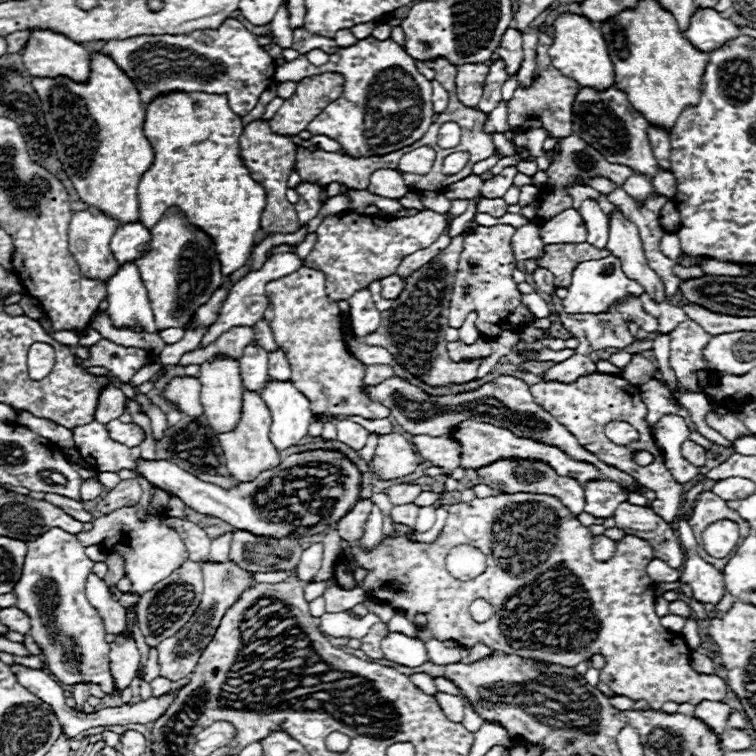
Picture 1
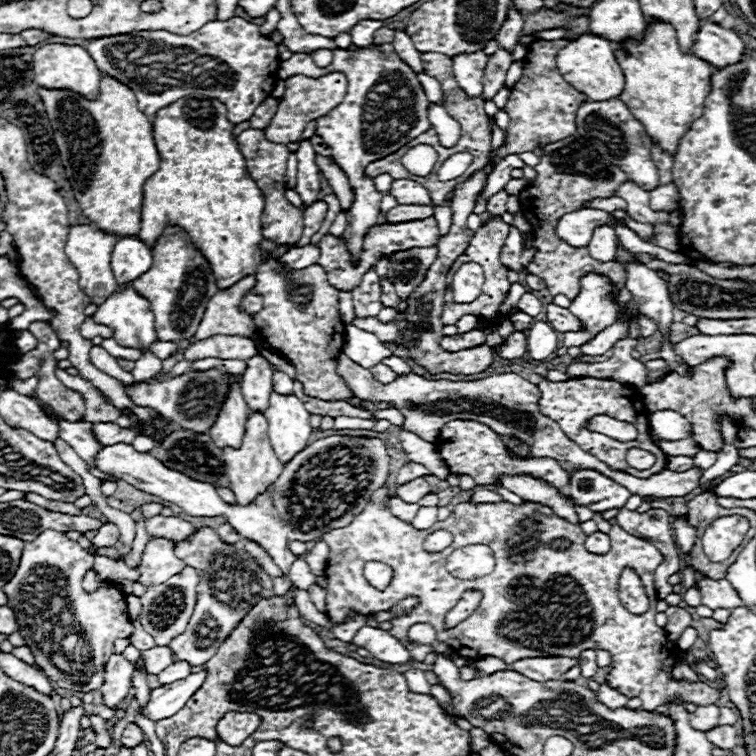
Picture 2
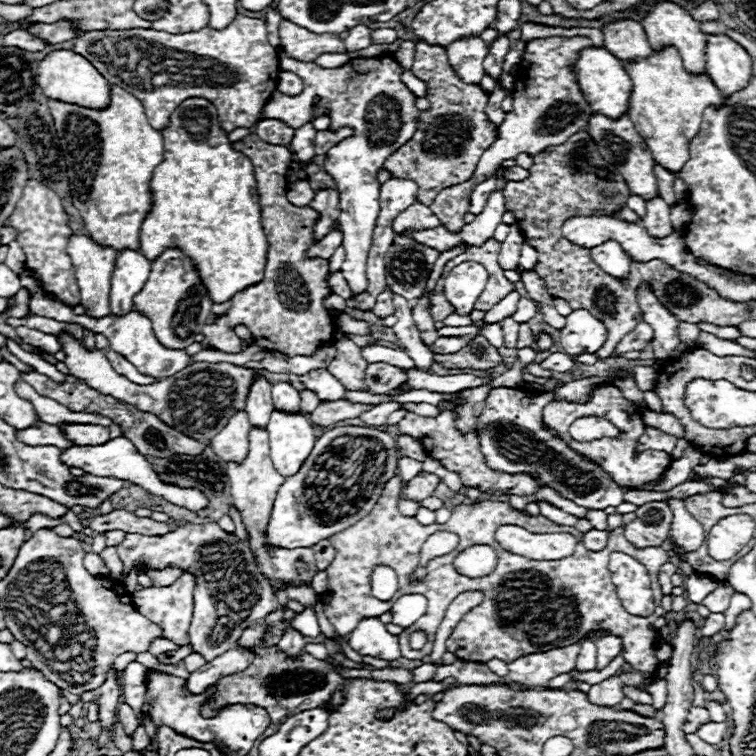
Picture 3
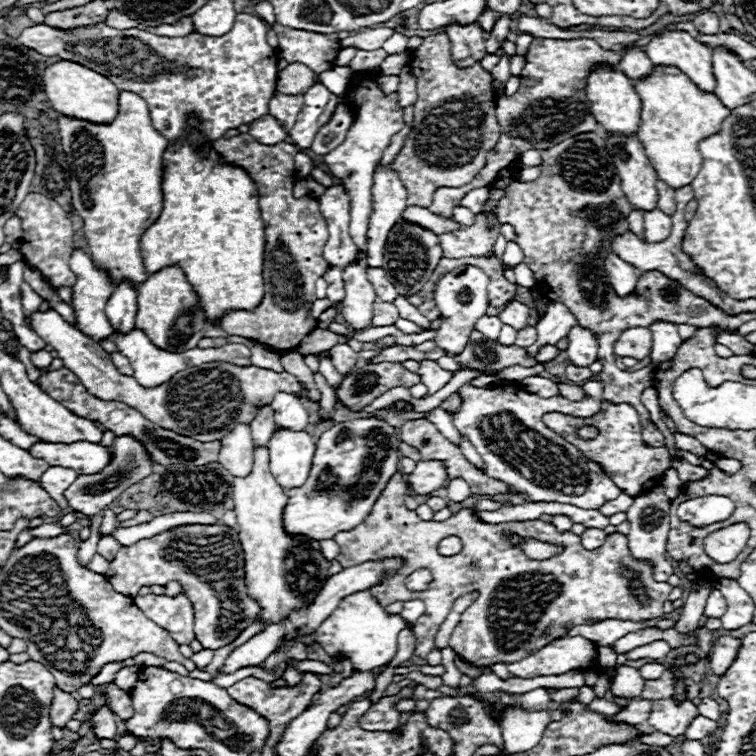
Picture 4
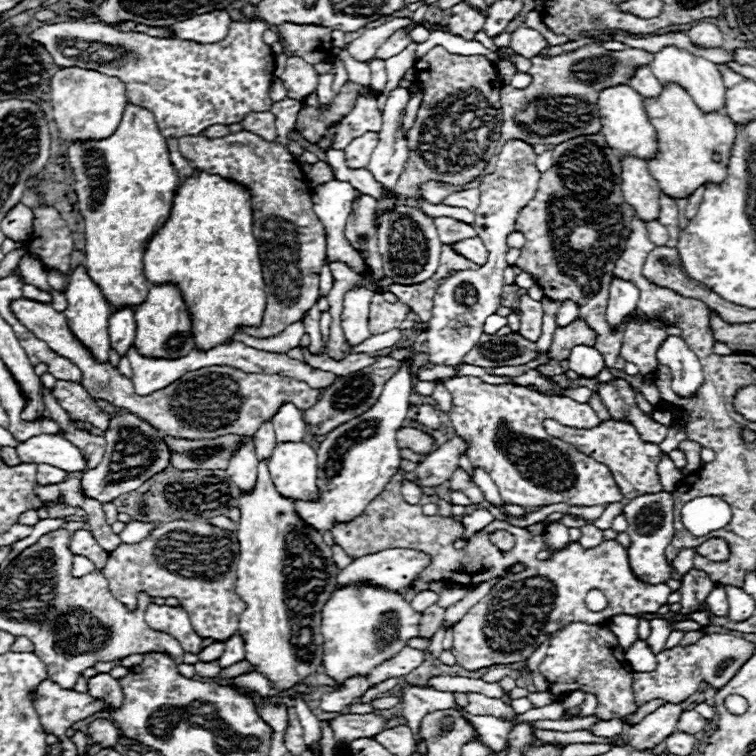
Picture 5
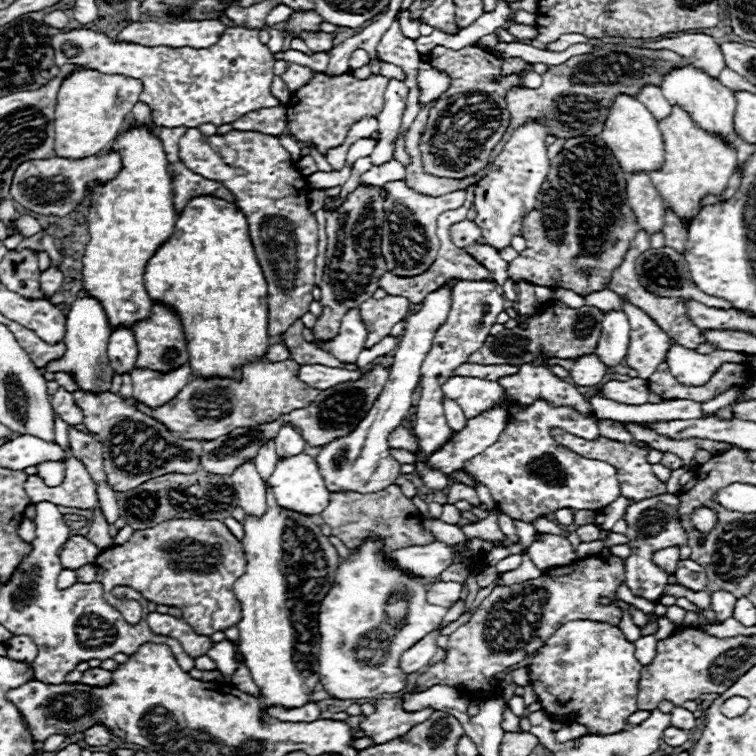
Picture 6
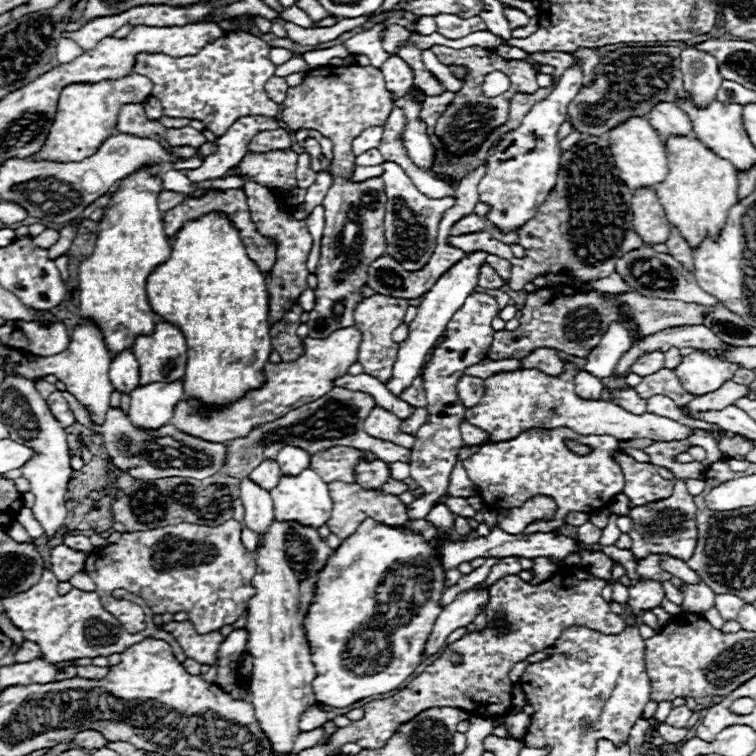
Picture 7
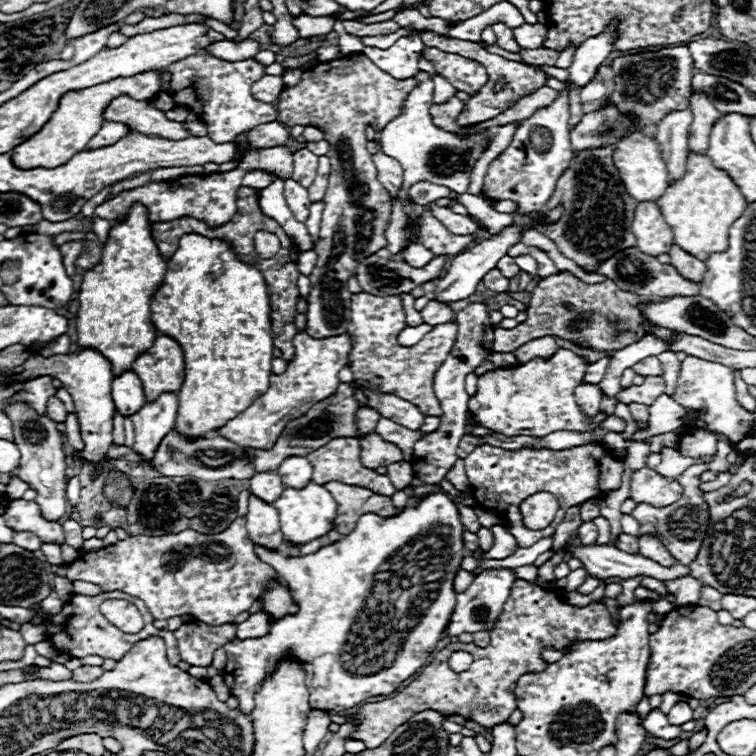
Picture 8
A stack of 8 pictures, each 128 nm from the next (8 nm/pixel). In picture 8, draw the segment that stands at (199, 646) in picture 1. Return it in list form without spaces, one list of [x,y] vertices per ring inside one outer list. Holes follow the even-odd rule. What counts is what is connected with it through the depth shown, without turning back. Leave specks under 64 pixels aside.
[[[246,516],[236,518],[236,522],[232,522],[232,526],[220,534],[200,534],[194,530],[184,530],[184,532],[166,534],[166,536],[130,536],[130,538],[118,540],[116,544],[102,548],[98,552],[82,554],[68,566],[50,566],[50,570],[52,570],[52,574],[66,576],[70,582],[84,580],[84,582],[100,584],[102,592],[120,590],[134,598],[140,598],[148,606],[154,620],[168,620],[172,616],[190,614],[196,620],[210,624],[210,626],[228,624],[240,612],[250,610],[250,606],[266,590],[268,580],[272,580],[276,576],[276,570],[272,566],[264,564],[256,556],[254,544],[246,532]]]

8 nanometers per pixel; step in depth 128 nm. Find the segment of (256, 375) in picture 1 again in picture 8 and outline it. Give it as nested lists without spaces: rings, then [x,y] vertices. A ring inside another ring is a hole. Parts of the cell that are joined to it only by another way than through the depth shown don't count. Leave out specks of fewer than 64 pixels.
[[[258,472],[254,478],[250,478],[250,492],[264,498],[264,502],[276,502],[282,490],[284,484],[276,472]]]

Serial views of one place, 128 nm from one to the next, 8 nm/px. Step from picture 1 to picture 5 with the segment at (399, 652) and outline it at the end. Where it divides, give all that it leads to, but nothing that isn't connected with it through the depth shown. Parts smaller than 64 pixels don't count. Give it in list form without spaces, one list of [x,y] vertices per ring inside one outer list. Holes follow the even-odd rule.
[[[348,584],[332,592],[332,598],[322,610],[322,636],[324,636],[324,670],[338,684],[356,674],[364,676],[388,658],[394,658],[410,638],[418,638],[418,624],[422,612],[416,612],[400,592],[384,590],[368,584]]]

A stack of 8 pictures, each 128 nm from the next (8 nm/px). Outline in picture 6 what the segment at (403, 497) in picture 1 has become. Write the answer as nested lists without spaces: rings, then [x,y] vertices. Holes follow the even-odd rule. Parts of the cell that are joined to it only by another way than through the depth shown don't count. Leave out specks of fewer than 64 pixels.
[[[498,404],[480,416],[472,418],[462,432],[456,432],[454,438],[446,444],[446,454],[432,454],[432,468],[442,470],[444,474],[452,474],[460,470],[468,458],[484,452],[488,446],[500,438],[502,430],[508,422],[508,404]]]

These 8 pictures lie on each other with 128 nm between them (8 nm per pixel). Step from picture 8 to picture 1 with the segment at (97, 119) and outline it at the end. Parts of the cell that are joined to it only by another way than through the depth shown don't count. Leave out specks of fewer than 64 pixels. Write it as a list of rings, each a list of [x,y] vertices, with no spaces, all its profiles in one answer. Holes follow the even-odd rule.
[[[32,30],[28,46],[22,50],[22,60],[30,76],[36,78],[66,76],[66,78],[74,78],[74,82],[86,82],[90,76],[92,54],[82,44],[76,44],[62,34],[54,34],[50,30]]]

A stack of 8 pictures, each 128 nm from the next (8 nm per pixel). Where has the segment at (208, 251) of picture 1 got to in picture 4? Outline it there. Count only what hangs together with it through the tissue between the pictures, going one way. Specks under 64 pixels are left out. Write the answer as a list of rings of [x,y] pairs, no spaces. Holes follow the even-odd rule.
[[[168,266],[138,286],[138,314],[136,328],[144,330],[154,346],[162,350],[190,350],[196,348],[206,326],[206,316],[200,310],[200,302],[192,286],[186,282],[184,272],[178,266]]]

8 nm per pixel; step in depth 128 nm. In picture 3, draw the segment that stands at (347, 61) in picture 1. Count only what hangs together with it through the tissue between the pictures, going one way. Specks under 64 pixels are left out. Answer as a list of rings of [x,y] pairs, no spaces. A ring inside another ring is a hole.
[[[280,52],[280,70],[290,70],[300,74],[304,80],[304,90],[298,96],[287,96],[274,91],[264,106],[266,118],[276,118],[288,126],[302,126],[310,116],[320,116],[322,108],[330,110],[332,124],[328,130],[338,130],[342,126],[352,128],[352,136],[336,144],[326,154],[326,172],[334,178],[340,192],[340,218],[338,224],[344,232],[346,258],[342,264],[342,274],[352,290],[352,296],[362,294],[368,286],[366,278],[366,258],[372,246],[372,232],[380,212],[380,182],[376,180],[378,168],[386,158],[404,146],[416,132],[416,122],[420,110],[414,106],[414,94],[400,82],[404,68],[392,56],[378,56],[368,60],[350,60],[340,68],[320,68],[314,62],[296,62]],[[320,96],[320,108],[312,110],[312,98]]]

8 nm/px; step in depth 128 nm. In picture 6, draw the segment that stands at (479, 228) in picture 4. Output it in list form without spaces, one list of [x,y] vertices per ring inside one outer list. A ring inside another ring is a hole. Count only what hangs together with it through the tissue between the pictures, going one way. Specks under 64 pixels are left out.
[[[476,244],[476,246],[468,246],[466,248],[468,254],[472,254],[482,266],[486,266],[488,270],[492,270],[493,278],[499,285],[503,285],[508,279],[508,262],[500,258],[500,254],[496,250],[492,250],[492,246],[486,244]]]

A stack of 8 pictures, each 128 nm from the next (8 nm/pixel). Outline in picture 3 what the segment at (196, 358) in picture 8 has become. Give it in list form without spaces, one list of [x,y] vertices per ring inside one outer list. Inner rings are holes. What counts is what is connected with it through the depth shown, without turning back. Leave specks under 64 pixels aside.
[[[188,98],[172,114],[164,136],[164,162],[156,166],[152,176],[152,210],[140,230],[140,252],[154,262],[166,248],[180,248],[194,260],[196,272],[204,282],[214,304],[222,304],[240,290],[254,286],[264,276],[268,238],[260,222],[260,198],[250,160],[232,150],[228,134],[220,130],[218,114],[206,98]]]

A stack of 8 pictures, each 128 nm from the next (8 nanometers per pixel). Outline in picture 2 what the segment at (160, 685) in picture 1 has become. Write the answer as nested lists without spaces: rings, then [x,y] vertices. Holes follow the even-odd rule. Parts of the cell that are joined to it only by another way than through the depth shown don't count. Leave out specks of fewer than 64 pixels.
[[[174,662],[174,664],[170,664],[166,670],[162,670],[158,674],[158,680],[162,684],[170,684],[170,682],[182,680],[182,678],[186,678],[190,674],[192,674],[192,666],[188,662]]]

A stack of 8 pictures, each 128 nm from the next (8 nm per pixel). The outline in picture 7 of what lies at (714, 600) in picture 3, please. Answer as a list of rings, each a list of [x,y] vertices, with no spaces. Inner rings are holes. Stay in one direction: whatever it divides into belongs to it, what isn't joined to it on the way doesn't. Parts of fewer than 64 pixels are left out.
[[[718,594],[716,596],[716,608],[720,610],[724,620],[736,620],[738,612],[746,606],[746,602],[734,594]]]

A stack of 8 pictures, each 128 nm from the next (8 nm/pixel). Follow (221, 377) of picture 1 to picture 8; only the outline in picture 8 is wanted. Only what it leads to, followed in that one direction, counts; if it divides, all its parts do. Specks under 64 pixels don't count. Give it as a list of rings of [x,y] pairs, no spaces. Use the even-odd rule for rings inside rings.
[[[250,496],[248,504],[248,534],[254,540],[254,544],[260,544],[268,550],[276,550],[282,546],[282,530],[278,522],[278,510],[272,504],[266,504],[258,500],[256,496]]]

